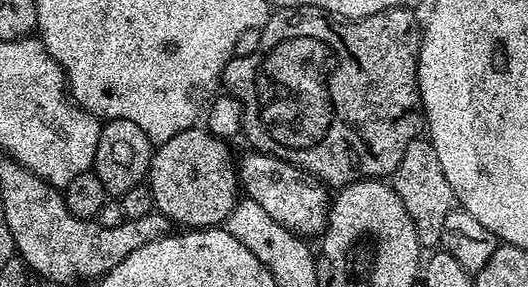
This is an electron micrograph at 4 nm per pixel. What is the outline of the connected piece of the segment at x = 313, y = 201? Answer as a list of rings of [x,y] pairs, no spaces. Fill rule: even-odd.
[[[249,153],[236,163],[238,181],[245,198],[251,199],[278,221],[280,225],[301,237],[321,236],[330,217],[331,192],[314,175],[275,155]]]

